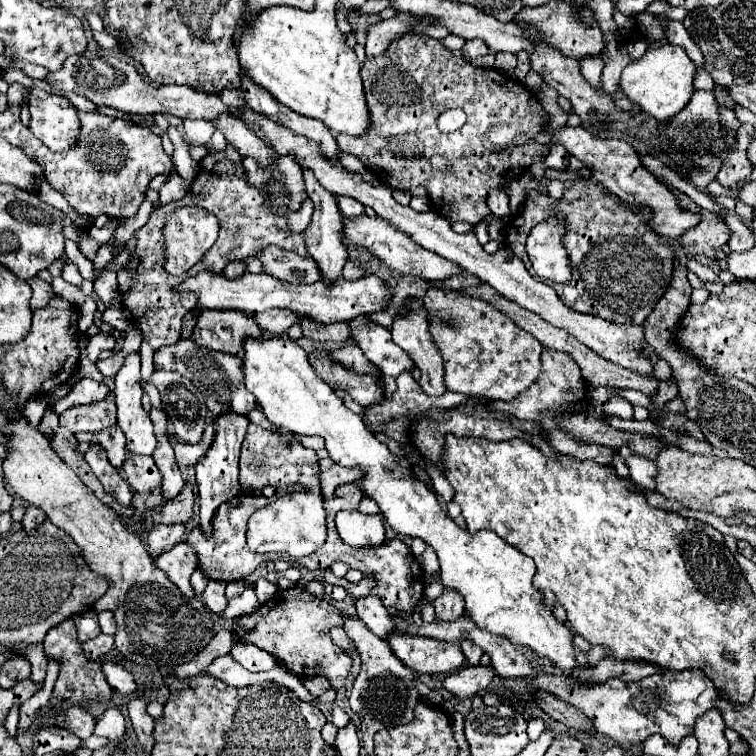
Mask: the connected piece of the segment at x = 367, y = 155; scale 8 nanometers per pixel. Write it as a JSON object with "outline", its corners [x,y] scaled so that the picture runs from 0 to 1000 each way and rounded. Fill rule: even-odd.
{"outline":[[[534,44],[521,52],[516,62],[500,75],[484,75],[479,83],[479,104],[481,123],[487,134],[487,144],[492,152],[489,173],[484,184],[468,184],[463,179],[447,179],[444,189],[450,200],[471,205],[508,245],[519,250],[534,250],[561,245],[566,250],[571,276],[582,282],[590,292],[616,292],[622,298],[635,295],[648,284],[643,261],[651,250],[667,250],[680,234],[690,231],[706,216],[720,213],[725,205],[725,194],[706,187],[706,179],[717,173],[725,163],[725,149],[712,136],[709,126],[696,118],[690,110],[675,104],[672,99],[648,91],[648,89],[627,89],[614,78],[598,73],[579,52],[569,52],[561,46]],[[598,142],[611,142],[619,152],[619,160],[598,176],[585,176],[577,165],[582,149]],[[685,176],[696,176],[701,189],[680,192],[680,181]]]}

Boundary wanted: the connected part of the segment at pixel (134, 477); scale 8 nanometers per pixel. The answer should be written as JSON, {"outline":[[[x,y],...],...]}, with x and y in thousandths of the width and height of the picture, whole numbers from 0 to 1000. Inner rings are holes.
{"outline":[[[169,602],[164,612],[164,628],[177,652],[204,649],[206,644],[214,642],[214,626],[204,615],[201,604]]]}

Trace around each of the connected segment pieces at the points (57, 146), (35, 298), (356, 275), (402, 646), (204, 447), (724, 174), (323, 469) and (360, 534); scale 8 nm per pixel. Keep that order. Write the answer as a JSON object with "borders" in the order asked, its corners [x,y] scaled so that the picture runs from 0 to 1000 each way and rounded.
{"borders":[[[[42,118],[37,142],[42,152],[37,168],[56,189],[61,189],[63,197],[85,200],[95,194],[103,181],[106,163],[101,142],[90,131]]],[[[42,366],[34,374],[40,374],[40,380],[42,380],[42,398],[40,398],[42,409],[56,409],[71,393],[69,380],[61,372],[56,372],[50,366]]],[[[460,345],[458,351],[455,351],[455,366],[458,369],[476,369],[476,366],[481,366],[481,356],[476,353],[476,348],[471,348],[471,345]]],[[[529,837],[516,840],[513,848],[526,872],[550,890],[595,890],[622,880],[611,858],[601,851]]],[[[275,562],[265,586],[259,589],[238,589],[233,583],[233,610],[235,610],[235,618],[249,618],[249,615],[257,615],[267,602],[272,602],[272,597],[278,594],[280,583],[283,583],[283,573],[286,573],[286,565],[283,562]]],[[[971,200],[971,205],[966,205],[966,216],[960,216],[960,221],[955,221],[955,226],[947,234],[947,239],[958,250],[966,250],[966,247],[971,247],[971,242],[976,242],[979,237],[984,237],[992,226],[995,226],[995,218],[992,218],[987,202]]],[[[437,604],[421,610],[423,620],[423,644],[429,657],[439,657],[439,649],[452,639],[468,639],[474,636],[474,623],[458,623],[455,618],[447,618]]],[[[450,676],[444,681],[450,710],[463,724],[497,724],[511,718],[503,681],[479,681],[476,676]]]]}

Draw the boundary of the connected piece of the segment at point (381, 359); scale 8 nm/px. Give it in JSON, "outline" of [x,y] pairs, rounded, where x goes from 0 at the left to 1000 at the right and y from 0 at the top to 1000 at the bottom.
{"outline":[[[468,422],[463,430],[466,443],[474,459],[481,464],[484,475],[492,478],[508,496],[526,499],[529,493],[545,491],[550,485],[542,470],[519,451],[513,435],[489,430],[487,422]]]}

